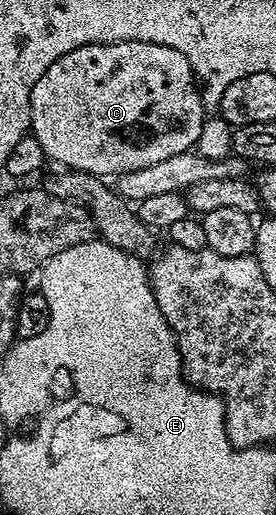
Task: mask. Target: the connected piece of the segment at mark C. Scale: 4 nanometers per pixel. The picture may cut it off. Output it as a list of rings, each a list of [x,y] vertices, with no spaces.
[[[139,40],[80,46],[56,58],[56,62],[40,74],[40,82],[32,86],[30,132],[36,142],[40,142],[47,161],[55,160],[66,170],[117,178],[123,172],[153,166],[163,158],[172,158],[172,154],[189,152],[195,147],[204,121],[204,96],[200,88],[198,93],[197,87],[189,55],[174,46]]]

